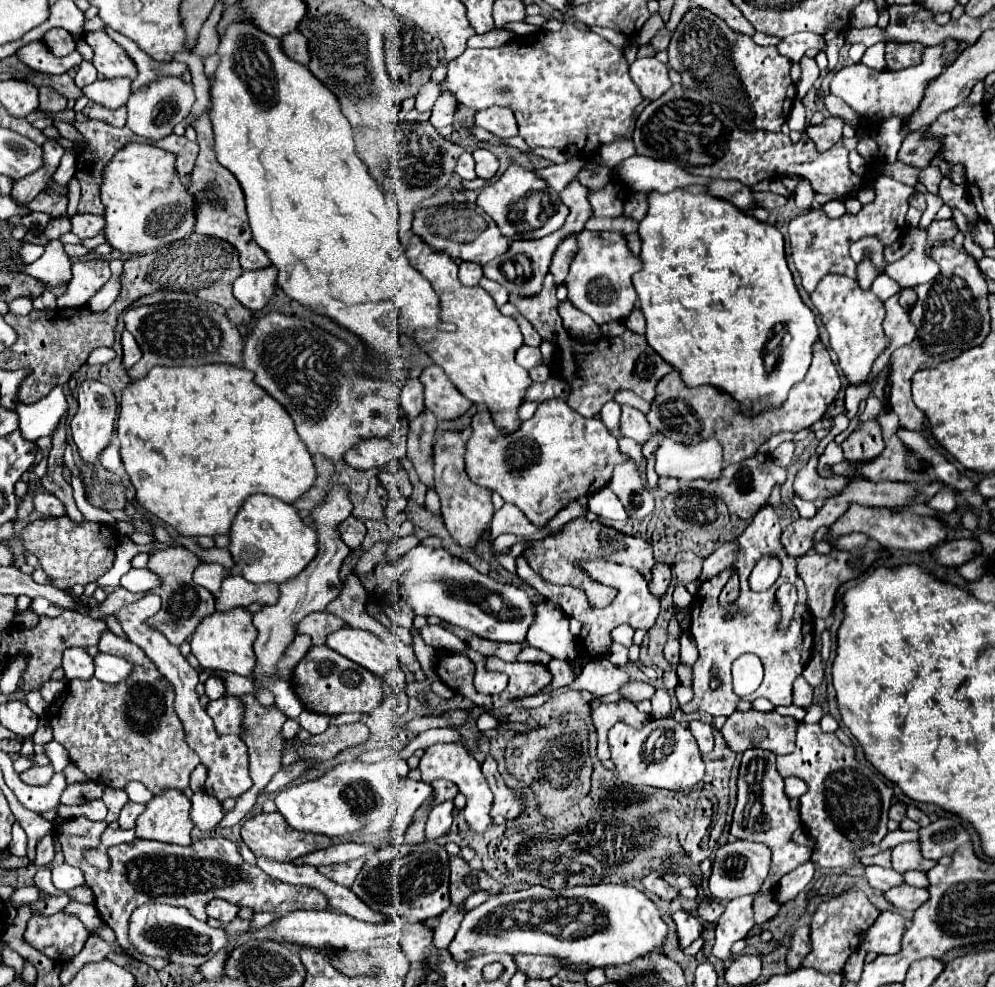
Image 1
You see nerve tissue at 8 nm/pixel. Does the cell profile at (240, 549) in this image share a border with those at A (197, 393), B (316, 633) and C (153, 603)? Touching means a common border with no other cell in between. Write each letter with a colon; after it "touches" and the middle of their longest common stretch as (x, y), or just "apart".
A: touches (251, 495)
B: apart
C: apart

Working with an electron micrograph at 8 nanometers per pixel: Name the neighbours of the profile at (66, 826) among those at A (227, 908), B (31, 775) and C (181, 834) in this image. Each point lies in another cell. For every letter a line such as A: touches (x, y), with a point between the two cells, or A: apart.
A: touches (222, 899)
B: apart
C: touches (164, 841)

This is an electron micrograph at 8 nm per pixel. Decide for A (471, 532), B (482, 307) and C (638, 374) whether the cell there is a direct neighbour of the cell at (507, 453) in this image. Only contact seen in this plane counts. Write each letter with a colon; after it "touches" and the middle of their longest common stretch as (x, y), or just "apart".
A: touches (465, 465)
B: touches (496, 424)
C: touches (578, 411)

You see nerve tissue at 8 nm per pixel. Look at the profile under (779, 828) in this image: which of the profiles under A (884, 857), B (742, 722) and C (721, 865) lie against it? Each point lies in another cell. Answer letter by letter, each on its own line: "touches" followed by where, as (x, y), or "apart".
A: apart
B: touches (747, 749)
C: touches (771, 855)

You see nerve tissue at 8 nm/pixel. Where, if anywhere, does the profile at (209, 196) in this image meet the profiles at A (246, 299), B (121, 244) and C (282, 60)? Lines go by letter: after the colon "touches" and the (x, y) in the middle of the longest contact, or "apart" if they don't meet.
A: touches (258, 268)
B: touches (193, 203)
C: touches (240, 187)

